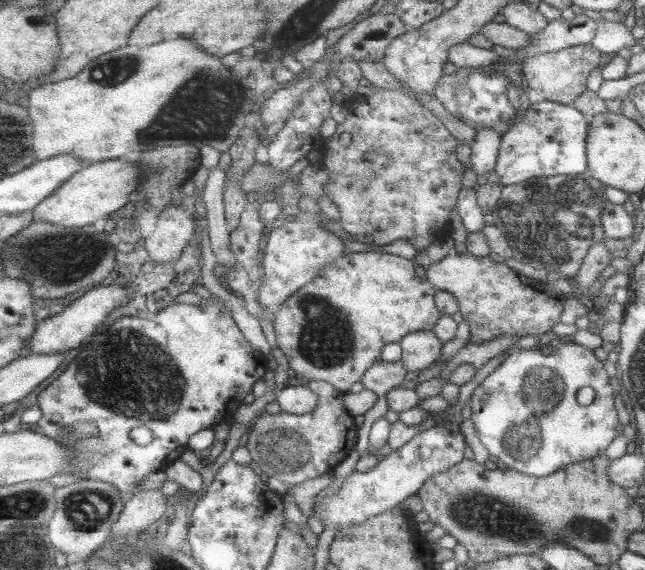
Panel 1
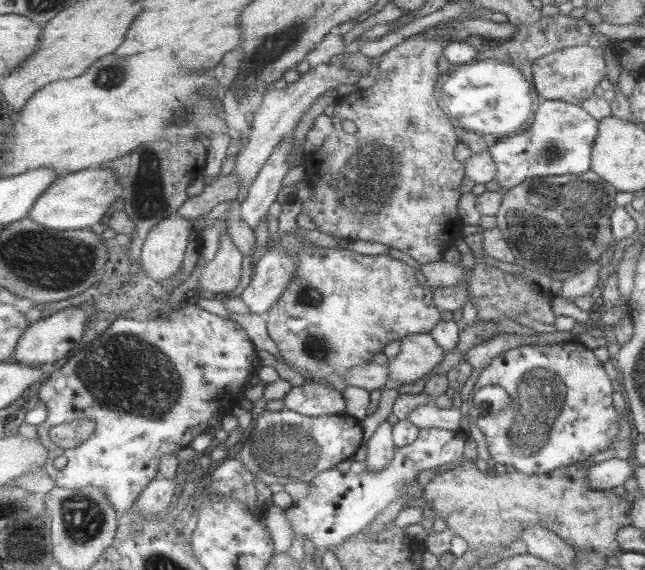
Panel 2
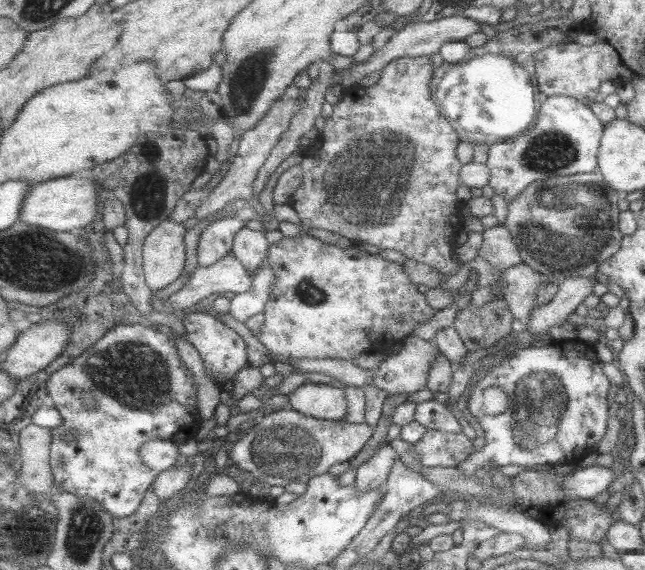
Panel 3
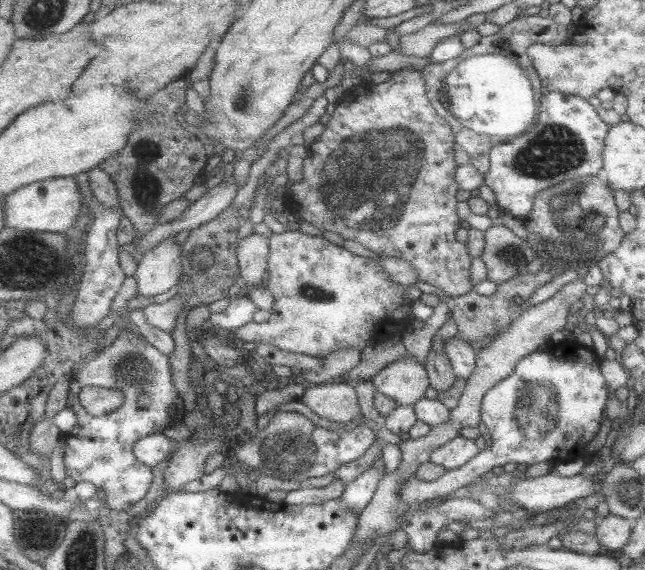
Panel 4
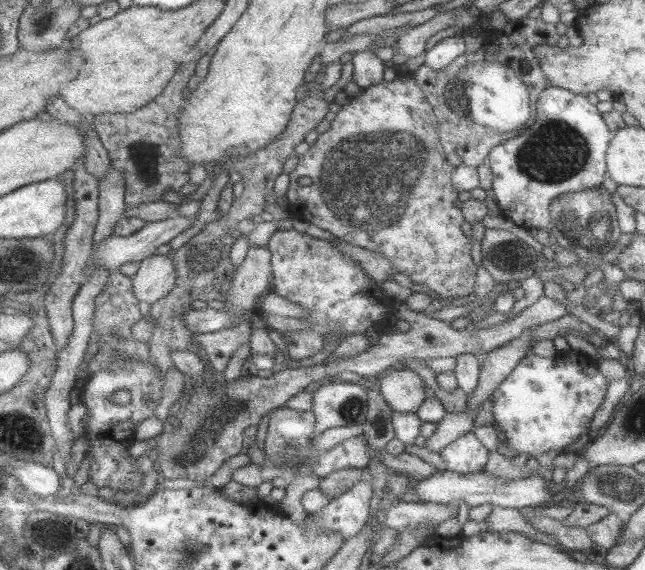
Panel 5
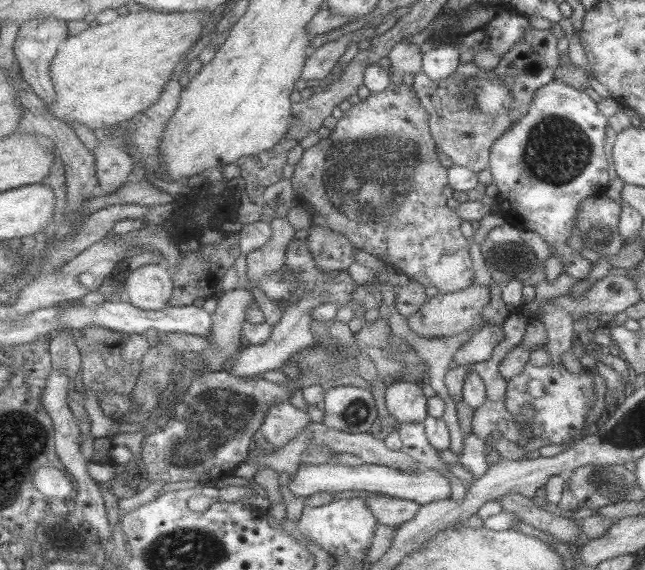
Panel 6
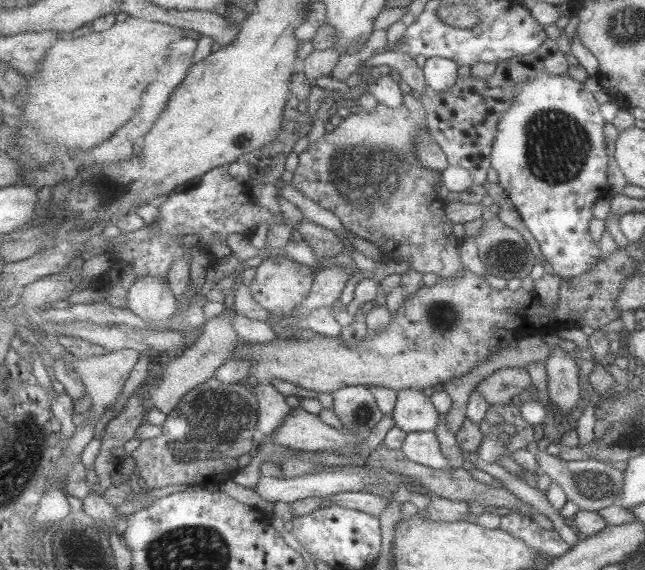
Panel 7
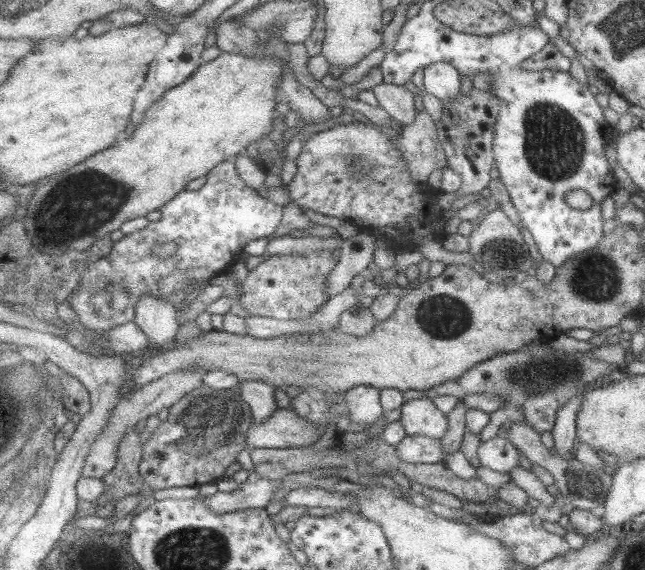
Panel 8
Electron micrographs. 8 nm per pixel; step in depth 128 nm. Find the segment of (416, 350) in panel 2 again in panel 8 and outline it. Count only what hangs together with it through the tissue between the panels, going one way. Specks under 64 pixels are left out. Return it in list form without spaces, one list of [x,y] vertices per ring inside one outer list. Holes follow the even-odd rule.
[[[429,397],[409,400],[402,410],[402,422],[410,435],[443,439],[450,430],[449,415]]]

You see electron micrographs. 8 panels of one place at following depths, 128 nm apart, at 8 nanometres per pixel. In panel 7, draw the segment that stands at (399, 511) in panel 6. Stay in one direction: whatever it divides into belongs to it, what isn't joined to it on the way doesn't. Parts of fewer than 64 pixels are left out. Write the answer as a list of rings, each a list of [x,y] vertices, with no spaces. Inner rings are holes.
[[[344,491],[338,494],[324,497],[323,500],[330,500],[331,506],[344,506],[344,508],[356,508],[368,514],[380,516],[392,499],[369,493],[367,491]]]

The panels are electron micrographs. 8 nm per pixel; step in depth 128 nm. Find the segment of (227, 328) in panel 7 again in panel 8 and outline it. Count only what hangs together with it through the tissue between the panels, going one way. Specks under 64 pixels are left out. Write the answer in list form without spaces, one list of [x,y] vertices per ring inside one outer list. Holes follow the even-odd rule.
[[[192,368],[192,370],[180,370],[174,374],[166,374],[161,380],[150,382],[146,386],[137,389],[134,392],[128,392],[118,404],[118,407],[113,411],[110,422],[104,433],[96,439],[96,443],[92,445],[92,453],[88,455],[88,460],[84,469],[84,477],[86,478],[104,478],[106,474],[110,474],[114,470],[118,460],[120,460],[120,453],[118,453],[118,446],[124,440],[124,436],[136,428],[136,426],[143,425],[147,418],[160,414],[164,408],[171,409],[174,404],[178,404],[188,394],[194,392],[198,388],[202,388],[206,384],[206,373],[210,370],[206,368]]]

